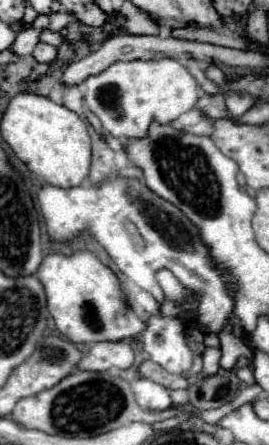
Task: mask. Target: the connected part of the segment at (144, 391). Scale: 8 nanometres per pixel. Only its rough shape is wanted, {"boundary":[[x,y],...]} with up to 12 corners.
{"boundary":[[149,379],[133,385],[139,407],[159,413],[173,405],[169,391]]}

